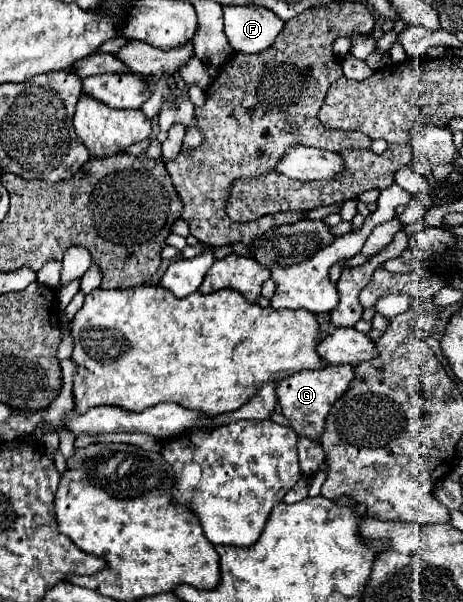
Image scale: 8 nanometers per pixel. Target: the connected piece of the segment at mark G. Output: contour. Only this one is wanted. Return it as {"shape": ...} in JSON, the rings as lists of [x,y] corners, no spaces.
{"shape":[[[331,364],[319,370],[301,370],[281,380],[275,388],[275,396],[277,396],[277,402],[281,404],[283,416],[291,422],[291,428],[299,436],[307,436],[319,442],[321,432],[325,430],[325,416],[329,414],[335,400],[349,388],[351,380],[353,380],[353,366],[333,366]]]}

